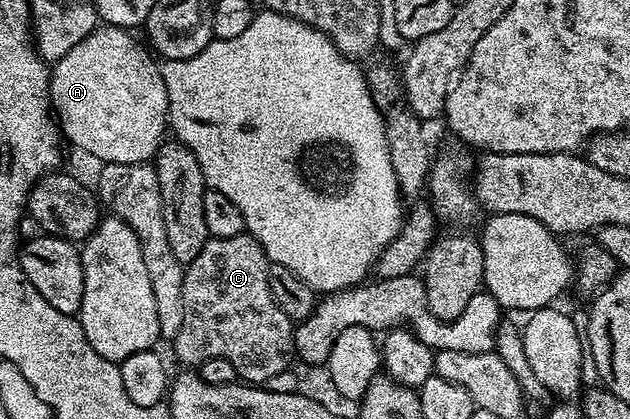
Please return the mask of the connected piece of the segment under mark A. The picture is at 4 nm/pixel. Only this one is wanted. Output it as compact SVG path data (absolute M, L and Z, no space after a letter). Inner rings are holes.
M117 26L97 27L51 69L51 107L63 137L102 164L151 161L168 130L167 86L161 67L134 36Z

